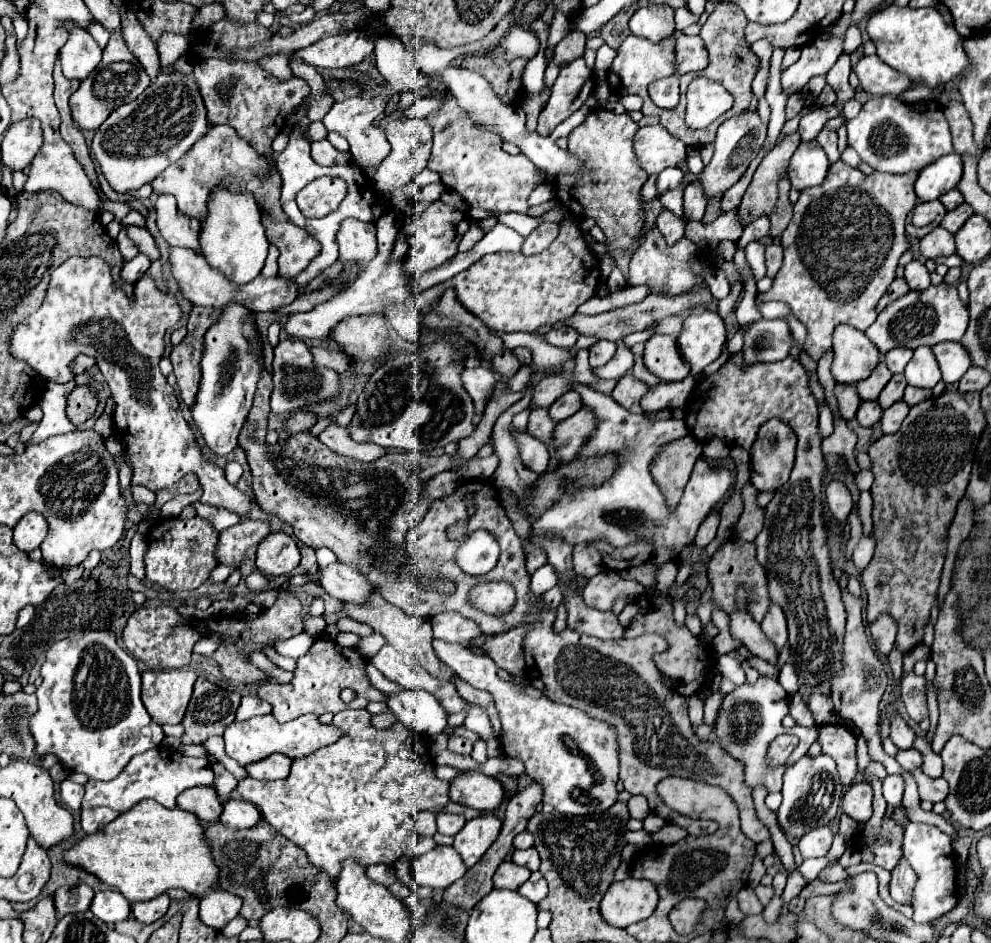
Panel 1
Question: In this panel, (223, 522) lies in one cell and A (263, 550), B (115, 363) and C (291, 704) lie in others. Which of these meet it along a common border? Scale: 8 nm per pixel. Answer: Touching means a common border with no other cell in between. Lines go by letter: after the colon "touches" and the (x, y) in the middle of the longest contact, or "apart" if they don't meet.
A: apart
B: touches (220, 507)
C: apart

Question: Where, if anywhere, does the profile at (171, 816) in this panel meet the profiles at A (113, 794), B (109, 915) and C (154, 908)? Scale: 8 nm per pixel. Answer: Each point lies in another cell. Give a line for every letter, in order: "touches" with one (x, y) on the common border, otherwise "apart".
A: touches (151, 799)
B: touches (123, 895)
C: touches (148, 899)

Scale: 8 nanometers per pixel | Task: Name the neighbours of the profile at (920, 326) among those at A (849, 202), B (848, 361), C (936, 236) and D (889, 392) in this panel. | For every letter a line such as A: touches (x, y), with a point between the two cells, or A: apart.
A: touches (873, 322)
B: touches (873, 343)
C: apart
D: apart

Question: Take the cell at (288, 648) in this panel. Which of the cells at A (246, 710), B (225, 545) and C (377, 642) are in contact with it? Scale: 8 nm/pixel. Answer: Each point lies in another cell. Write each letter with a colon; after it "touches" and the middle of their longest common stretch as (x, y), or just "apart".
A: apart
B: apart
C: apart

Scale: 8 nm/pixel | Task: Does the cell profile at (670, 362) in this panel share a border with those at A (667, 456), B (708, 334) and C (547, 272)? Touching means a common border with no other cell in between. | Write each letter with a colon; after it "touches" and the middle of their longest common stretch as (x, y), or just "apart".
A: apart
B: touches (683, 356)
C: apart

